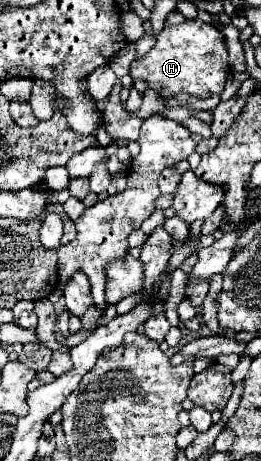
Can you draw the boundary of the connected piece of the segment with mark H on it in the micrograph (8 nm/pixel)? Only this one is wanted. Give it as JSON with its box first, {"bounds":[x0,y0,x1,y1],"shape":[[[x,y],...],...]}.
{"bounds":[130,19,230,99],"shape":[[[186,19],[180,25],[162,29],[162,33],[156,37],[156,45],[146,55],[130,63],[130,77],[144,79],[148,87],[160,93],[164,99],[176,95],[178,91],[188,91],[200,99],[220,95],[228,75],[230,63],[222,31],[200,19]]]}

